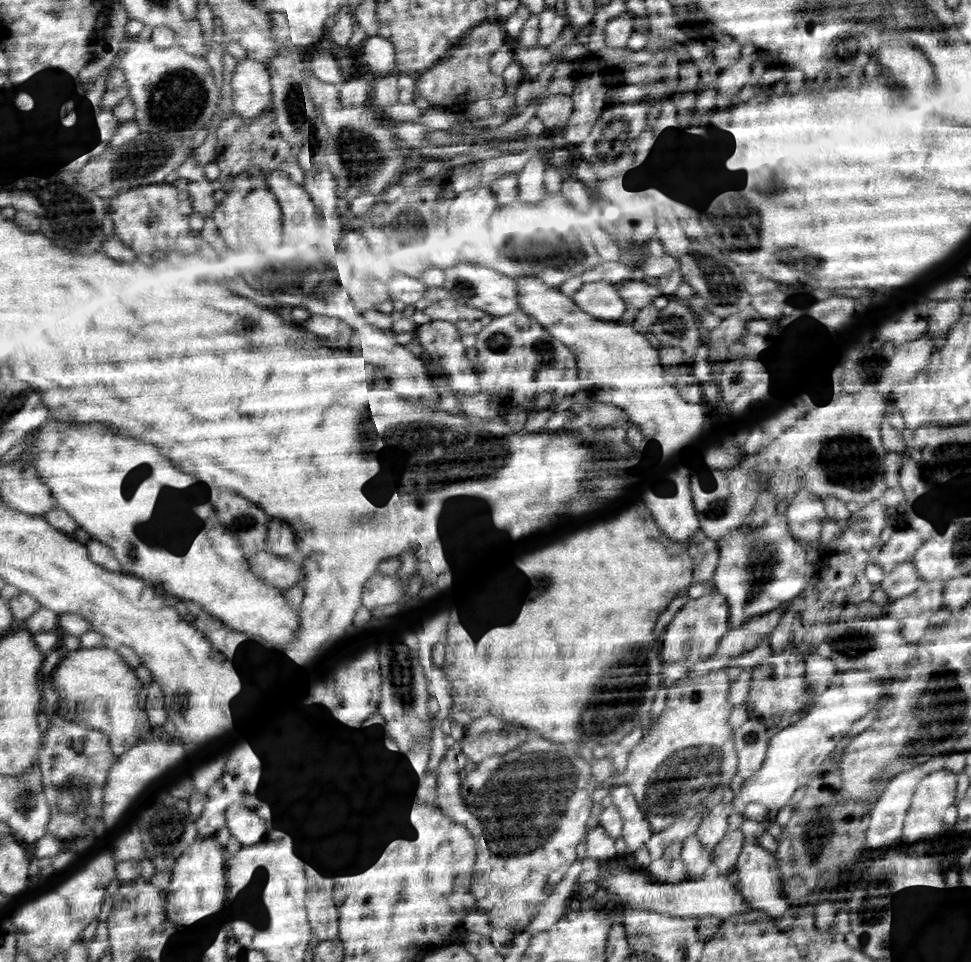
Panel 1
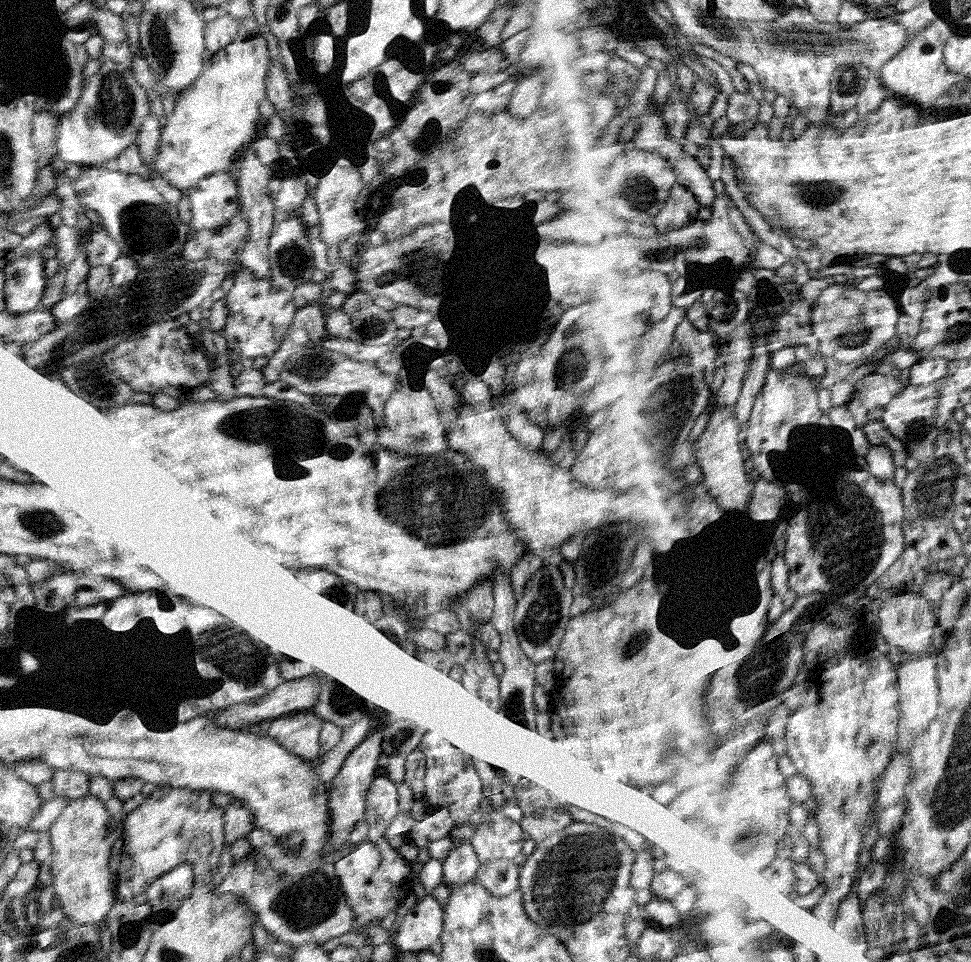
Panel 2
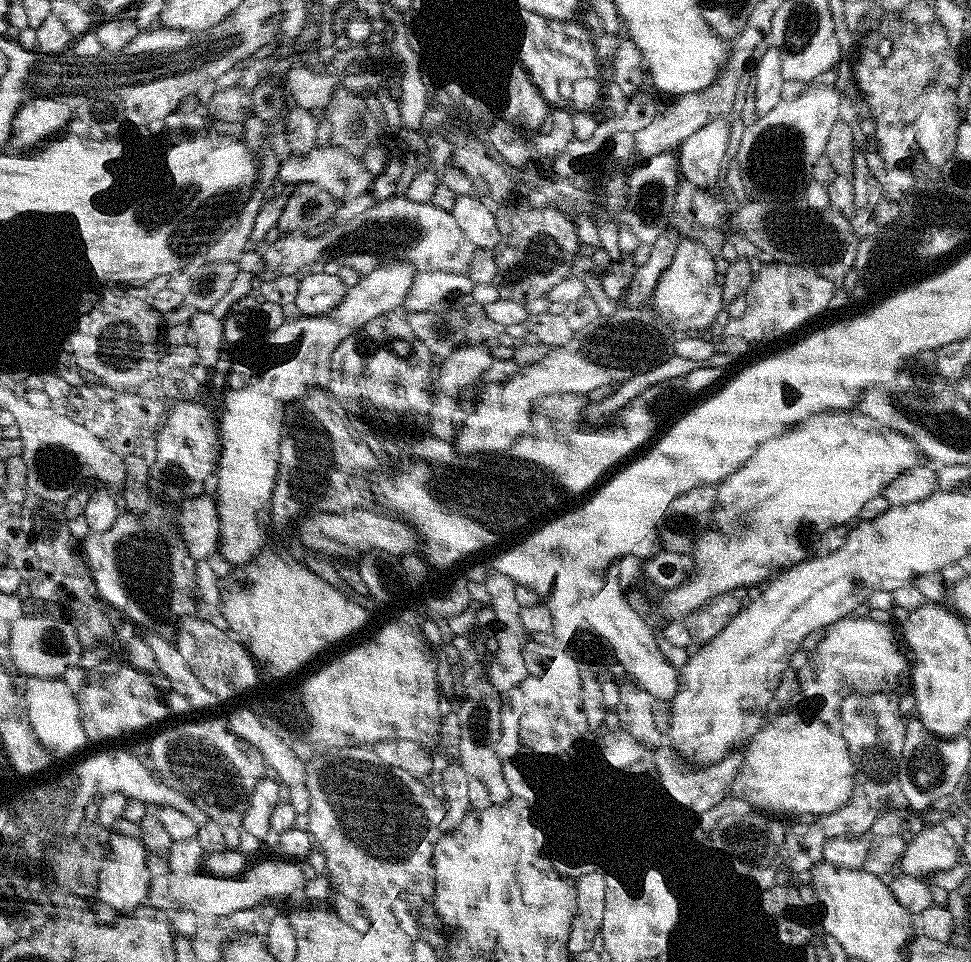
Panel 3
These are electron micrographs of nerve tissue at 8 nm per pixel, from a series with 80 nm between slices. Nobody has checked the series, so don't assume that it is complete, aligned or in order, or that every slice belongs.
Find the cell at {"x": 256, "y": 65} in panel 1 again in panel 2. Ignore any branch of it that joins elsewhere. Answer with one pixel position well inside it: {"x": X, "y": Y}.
{"x": 213, "y": 202}

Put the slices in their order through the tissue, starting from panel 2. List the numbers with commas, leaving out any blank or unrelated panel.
2, 3, 1

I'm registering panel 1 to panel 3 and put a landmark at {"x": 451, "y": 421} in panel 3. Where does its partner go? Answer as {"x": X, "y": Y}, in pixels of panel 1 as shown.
{"x": 458, "y": 395}

